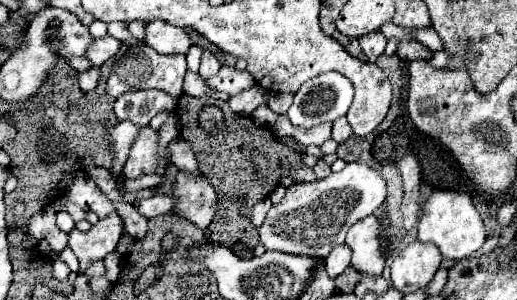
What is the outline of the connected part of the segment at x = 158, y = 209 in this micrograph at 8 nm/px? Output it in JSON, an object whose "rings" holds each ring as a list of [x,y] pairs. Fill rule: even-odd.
{"rings":[[[155,195],[155,197],[135,201],[135,209],[147,219],[163,215],[163,213],[171,213],[173,205],[175,205],[173,197],[167,197],[167,195]]]}

